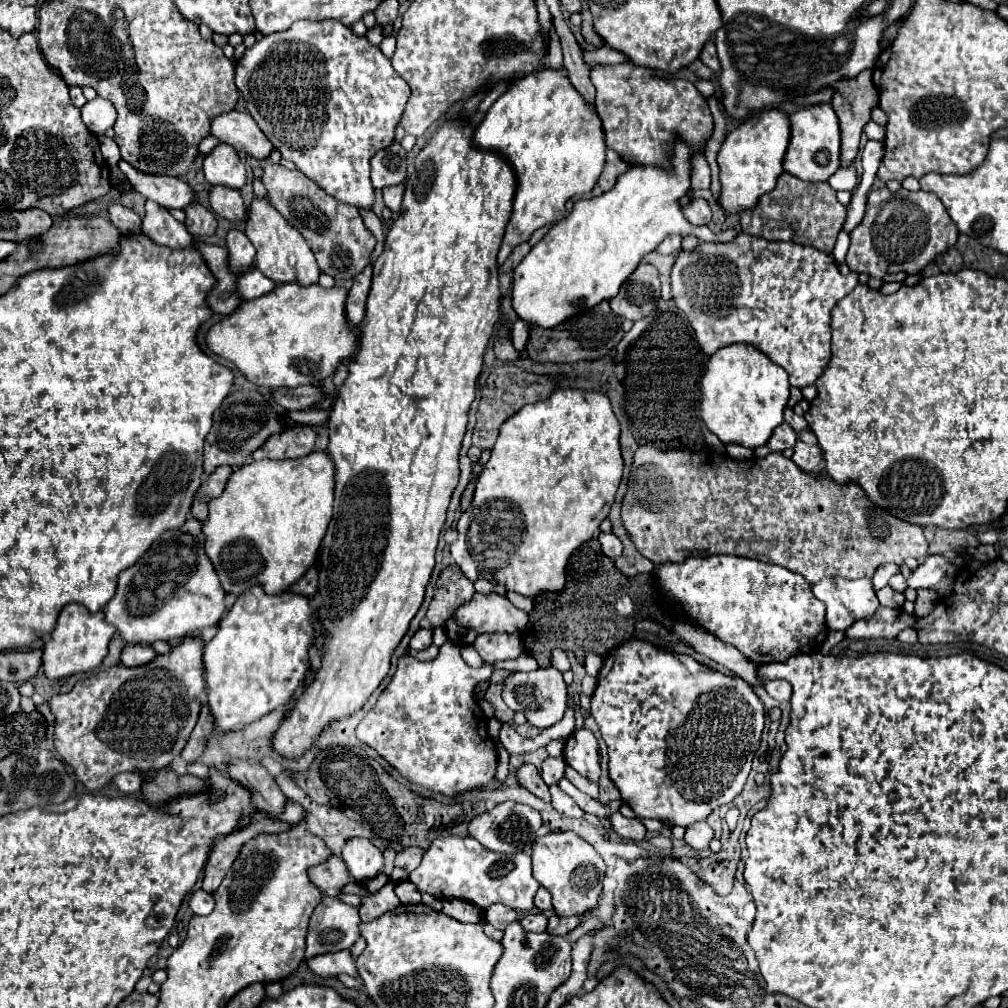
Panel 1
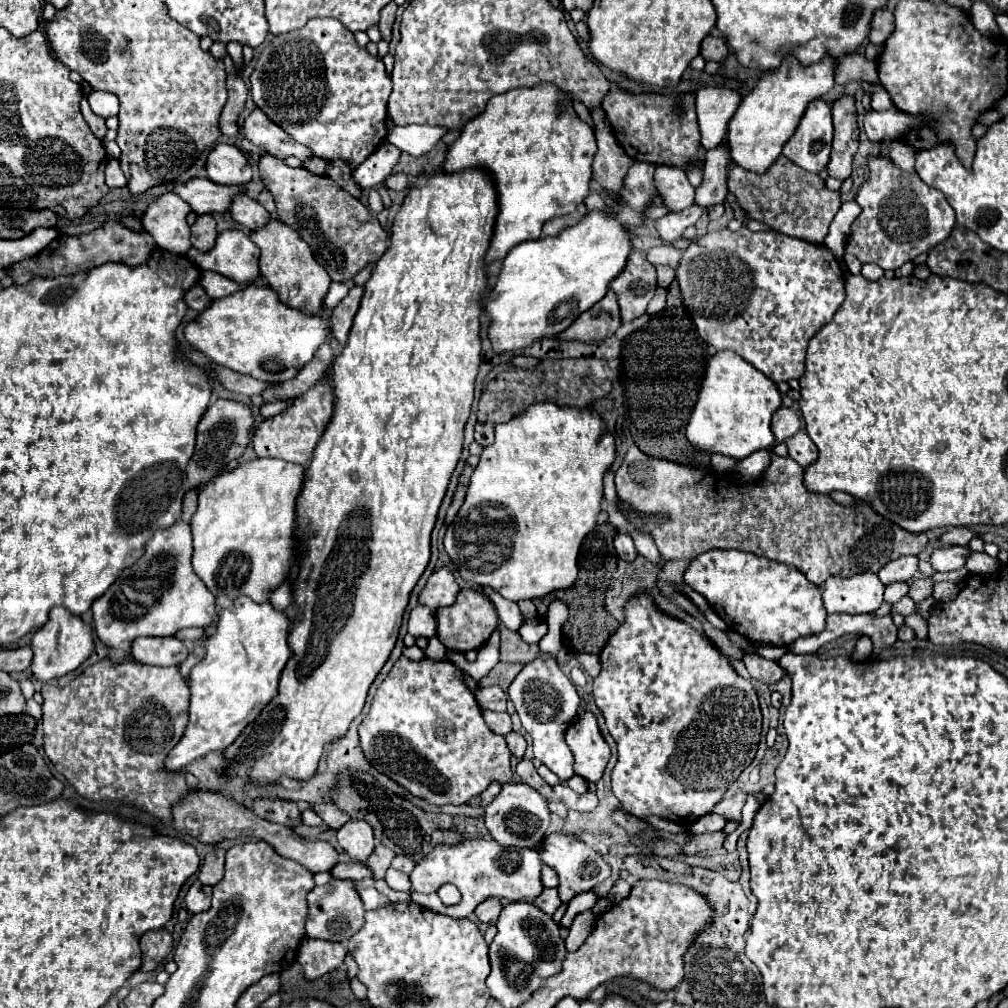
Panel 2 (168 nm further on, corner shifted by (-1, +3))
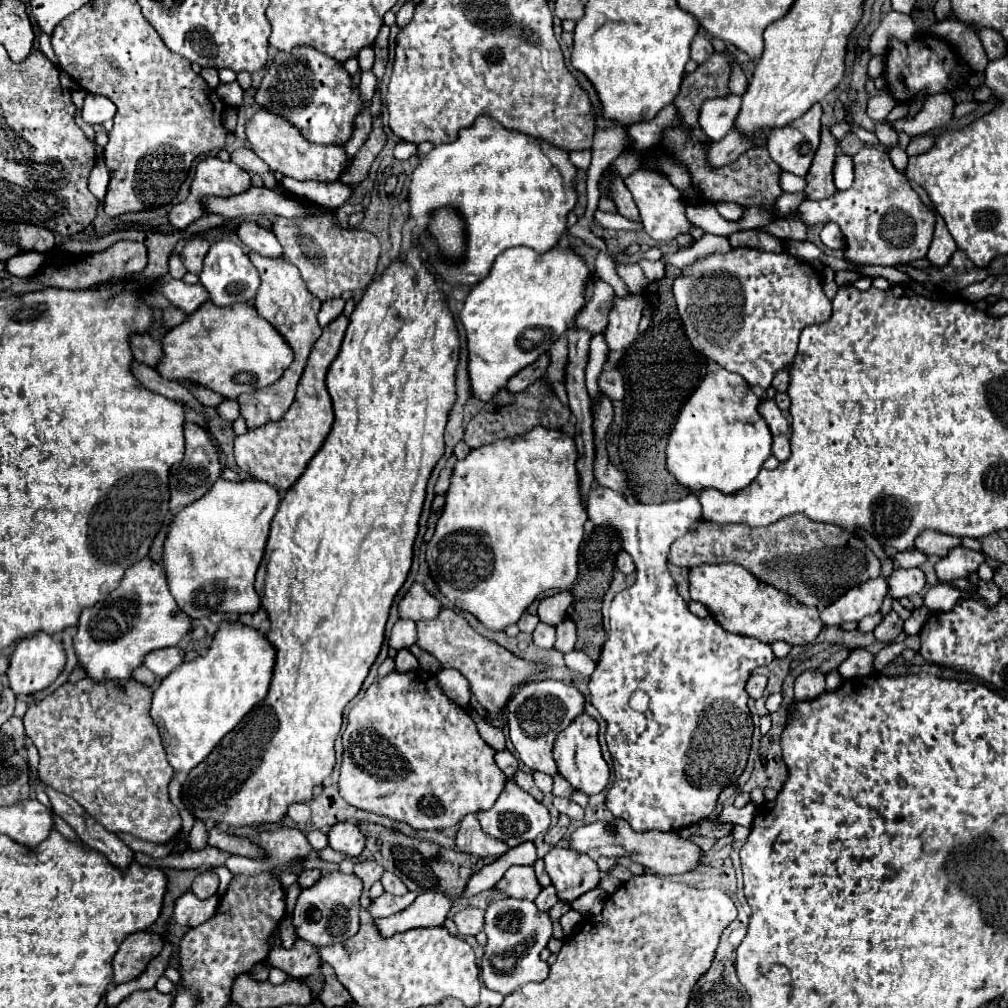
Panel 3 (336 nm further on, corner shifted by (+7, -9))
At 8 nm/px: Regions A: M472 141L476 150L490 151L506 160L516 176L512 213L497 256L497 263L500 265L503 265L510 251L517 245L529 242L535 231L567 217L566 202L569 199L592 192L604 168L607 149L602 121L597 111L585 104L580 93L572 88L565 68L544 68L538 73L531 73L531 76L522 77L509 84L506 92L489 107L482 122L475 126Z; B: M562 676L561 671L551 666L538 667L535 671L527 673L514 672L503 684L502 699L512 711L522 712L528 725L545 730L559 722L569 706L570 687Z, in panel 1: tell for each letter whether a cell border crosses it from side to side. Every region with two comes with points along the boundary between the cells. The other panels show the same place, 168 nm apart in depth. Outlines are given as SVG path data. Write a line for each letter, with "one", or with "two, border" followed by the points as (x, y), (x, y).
A: one
B: one

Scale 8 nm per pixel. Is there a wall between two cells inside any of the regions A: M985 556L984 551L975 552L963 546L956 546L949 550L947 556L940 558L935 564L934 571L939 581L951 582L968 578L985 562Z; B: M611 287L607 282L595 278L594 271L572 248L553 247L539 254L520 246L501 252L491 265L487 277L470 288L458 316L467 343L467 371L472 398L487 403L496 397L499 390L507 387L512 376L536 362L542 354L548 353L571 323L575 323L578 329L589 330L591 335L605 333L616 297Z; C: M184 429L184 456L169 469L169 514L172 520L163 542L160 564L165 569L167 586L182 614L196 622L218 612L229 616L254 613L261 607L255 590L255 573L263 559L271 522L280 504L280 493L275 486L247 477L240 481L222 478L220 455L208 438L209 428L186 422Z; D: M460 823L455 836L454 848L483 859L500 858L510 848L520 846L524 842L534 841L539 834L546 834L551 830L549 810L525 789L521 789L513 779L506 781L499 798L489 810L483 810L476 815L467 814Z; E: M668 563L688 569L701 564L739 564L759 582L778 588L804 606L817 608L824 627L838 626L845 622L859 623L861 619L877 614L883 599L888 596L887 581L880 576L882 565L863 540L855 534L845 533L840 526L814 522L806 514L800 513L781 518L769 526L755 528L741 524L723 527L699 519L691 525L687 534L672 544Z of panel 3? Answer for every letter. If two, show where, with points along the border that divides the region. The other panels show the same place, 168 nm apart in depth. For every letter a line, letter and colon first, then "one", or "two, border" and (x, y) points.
A: one
B: two, border (595, 278), (588, 287), (587, 299), (573, 319), (574, 322)
C: two, border (221, 477), (197, 499), (179, 508), (172, 514)
D: two, border (476, 815), (475, 817), (480, 826), (488, 834), (498, 840), (502, 840), (510, 847)
E: two, border (880, 576), (854, 585), (820, 611)

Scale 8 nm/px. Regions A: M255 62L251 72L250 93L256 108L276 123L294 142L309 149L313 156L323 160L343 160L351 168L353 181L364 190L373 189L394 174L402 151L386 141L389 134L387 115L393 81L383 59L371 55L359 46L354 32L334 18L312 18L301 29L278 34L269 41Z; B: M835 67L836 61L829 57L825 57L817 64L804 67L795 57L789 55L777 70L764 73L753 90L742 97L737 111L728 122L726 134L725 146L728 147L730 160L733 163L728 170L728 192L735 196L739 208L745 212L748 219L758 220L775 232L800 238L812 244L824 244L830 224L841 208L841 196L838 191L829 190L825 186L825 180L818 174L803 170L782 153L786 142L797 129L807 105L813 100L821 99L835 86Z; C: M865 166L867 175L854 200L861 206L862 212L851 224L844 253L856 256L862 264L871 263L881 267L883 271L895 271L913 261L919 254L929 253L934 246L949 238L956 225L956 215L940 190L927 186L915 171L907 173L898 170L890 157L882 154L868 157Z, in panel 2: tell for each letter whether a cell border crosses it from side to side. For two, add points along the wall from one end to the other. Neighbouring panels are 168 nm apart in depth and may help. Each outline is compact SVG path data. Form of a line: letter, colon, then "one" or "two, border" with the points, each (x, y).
A: two, border (386, 141), (375, 149), (353, 173)
B: two, border (781, 154), (763, 173), (754, 173), (736, 164), (733, 165)
C: one

